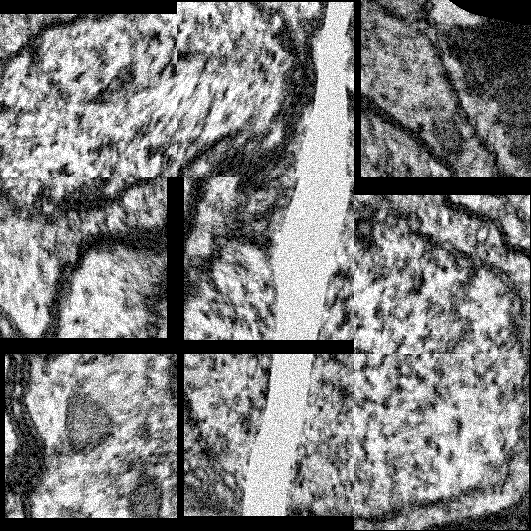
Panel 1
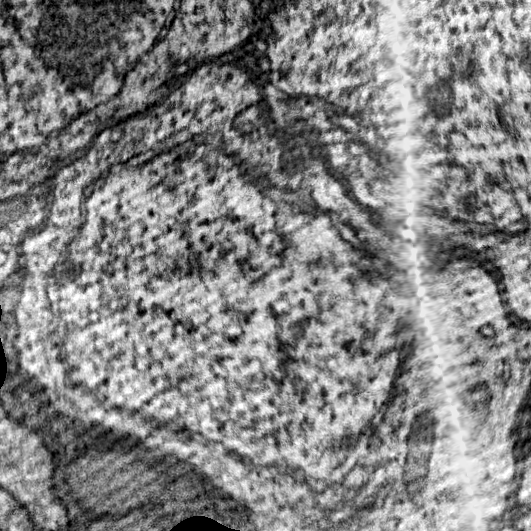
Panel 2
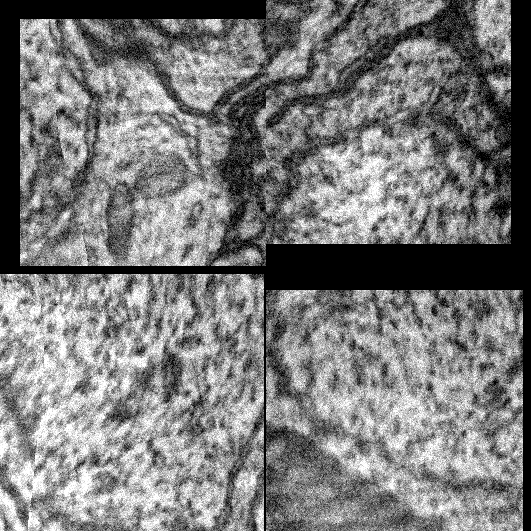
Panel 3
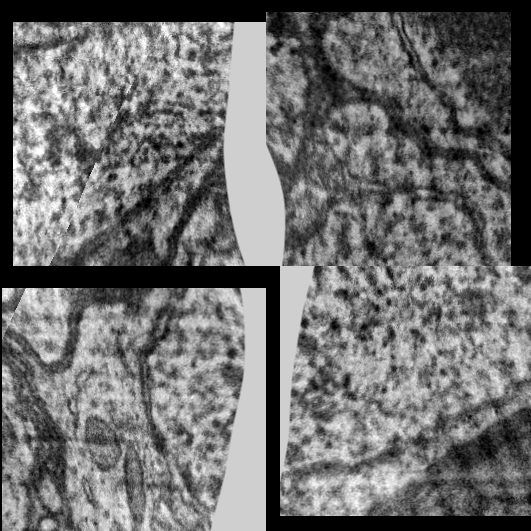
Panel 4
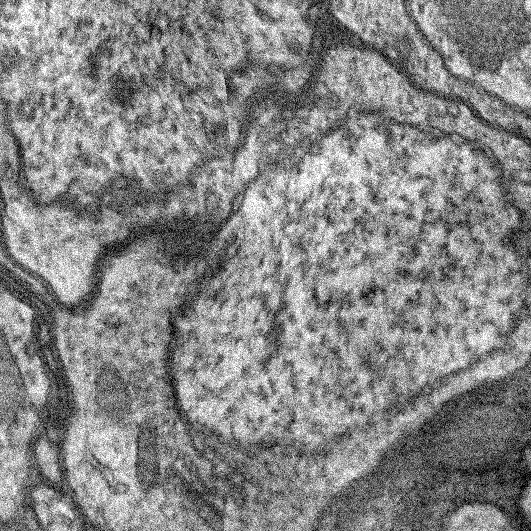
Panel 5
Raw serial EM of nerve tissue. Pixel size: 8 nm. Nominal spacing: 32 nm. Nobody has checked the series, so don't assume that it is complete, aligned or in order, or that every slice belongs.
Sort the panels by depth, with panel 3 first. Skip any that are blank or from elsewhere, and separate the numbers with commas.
3, 4, 2, 5, 1

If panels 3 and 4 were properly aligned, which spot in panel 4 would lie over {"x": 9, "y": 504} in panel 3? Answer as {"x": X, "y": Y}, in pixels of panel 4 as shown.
{"x": 184, "y": 239}

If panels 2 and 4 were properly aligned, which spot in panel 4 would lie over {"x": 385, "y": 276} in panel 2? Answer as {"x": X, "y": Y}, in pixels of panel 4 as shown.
{"x": 158, "y": 328}

